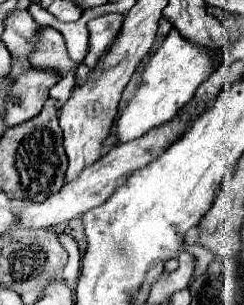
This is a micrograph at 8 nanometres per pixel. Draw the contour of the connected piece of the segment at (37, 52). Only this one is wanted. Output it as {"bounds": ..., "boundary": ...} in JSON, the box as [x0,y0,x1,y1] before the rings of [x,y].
{"bounds":[28,27,88,85],"boundary":[[[42,27],[40,33],[36,35],[34,47],[28,55],[28,61],[32,67],[40,67],[40,69],[56,69],[60,75],[66,75],[70,71],[76,69],[76,83],[80,85],[80,81],[84,81],[84,77],[88,75],[88,67],[84,63],[80,63],[78,67],[72,65],[72,61],[68,61],[68,51],[64,45],[64,37],[52,29],[52,27]]]}

